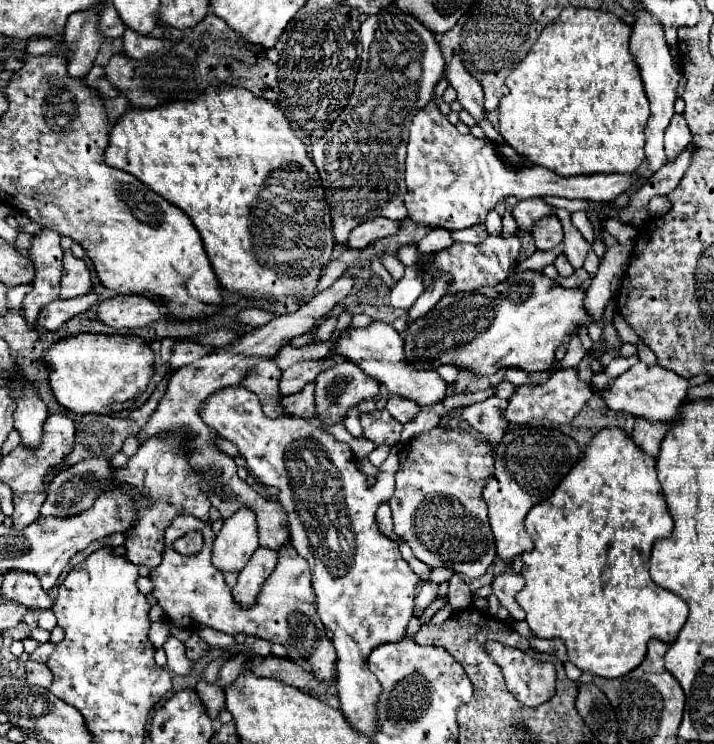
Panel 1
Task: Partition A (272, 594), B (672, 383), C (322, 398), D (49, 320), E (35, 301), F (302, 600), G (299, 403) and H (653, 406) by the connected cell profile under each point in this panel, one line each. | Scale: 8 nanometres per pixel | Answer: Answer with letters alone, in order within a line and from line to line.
A F
B H
C
D
E
G

